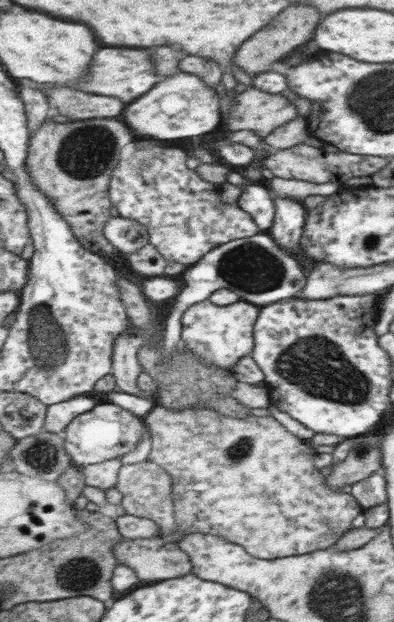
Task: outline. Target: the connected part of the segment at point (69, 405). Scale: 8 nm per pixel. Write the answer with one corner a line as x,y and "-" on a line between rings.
78,396
70,401
49,406
45,429
64,434
76,417
92,411
98,404
98,401
92,397

